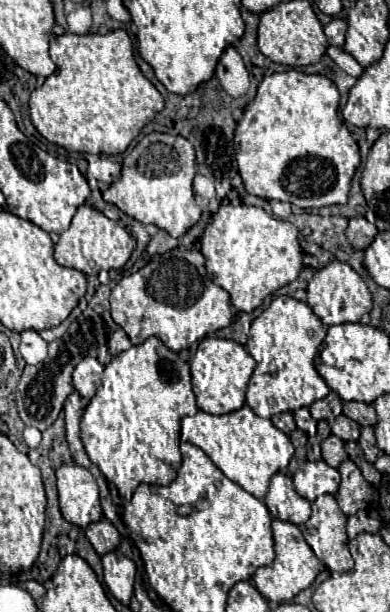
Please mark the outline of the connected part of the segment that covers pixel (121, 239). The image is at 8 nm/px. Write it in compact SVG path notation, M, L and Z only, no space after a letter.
M81 205L67 231L61 233L59 243L55 245L55 261L63 267L77 269L85 275L97 275L101 269L121 269L135 249L135 237L127 233L117 221L107 219L103 213L95 211L89 205Z

